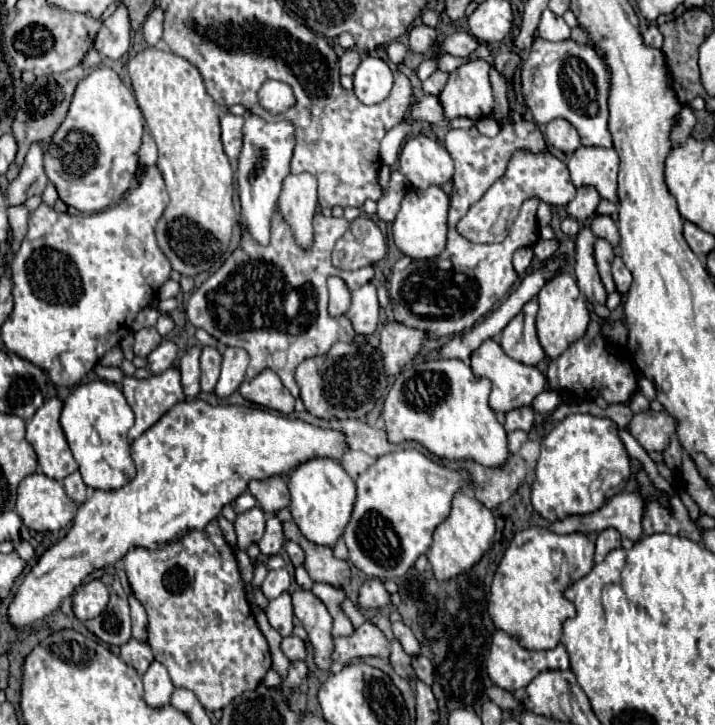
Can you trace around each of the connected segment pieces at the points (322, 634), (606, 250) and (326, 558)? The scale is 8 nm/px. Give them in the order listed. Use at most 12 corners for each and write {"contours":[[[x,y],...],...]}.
{"contours":[[[312,591],[290,593],[314,661],[330,669],[332,617]],[[606,239],[594,243],[594,259],[606,291],[616,285],[610,273],[614,259],[612,245]],[[284,523],[284,537],[306,553],[304,567],[312,581],[344,589],[348,563],[334,559],[330,547],[306,541],[294,525]]]}

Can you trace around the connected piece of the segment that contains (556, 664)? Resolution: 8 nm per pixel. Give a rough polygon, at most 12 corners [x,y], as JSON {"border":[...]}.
{"border":[[500,629],[492,635],[486,671],[516,691],[540,671],[568,669],[562,643],[530,651]]}

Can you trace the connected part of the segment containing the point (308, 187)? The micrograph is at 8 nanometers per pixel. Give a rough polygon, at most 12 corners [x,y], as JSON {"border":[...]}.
{"border":[[288,175],[278,207],[298,247],[314,245],[316,181]]}

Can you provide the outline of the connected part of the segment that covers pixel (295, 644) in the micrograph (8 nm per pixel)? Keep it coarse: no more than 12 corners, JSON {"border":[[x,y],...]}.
{"border":[[296,635],[284,637],[280,647],[290,663],[304,661],[306,641]]}

